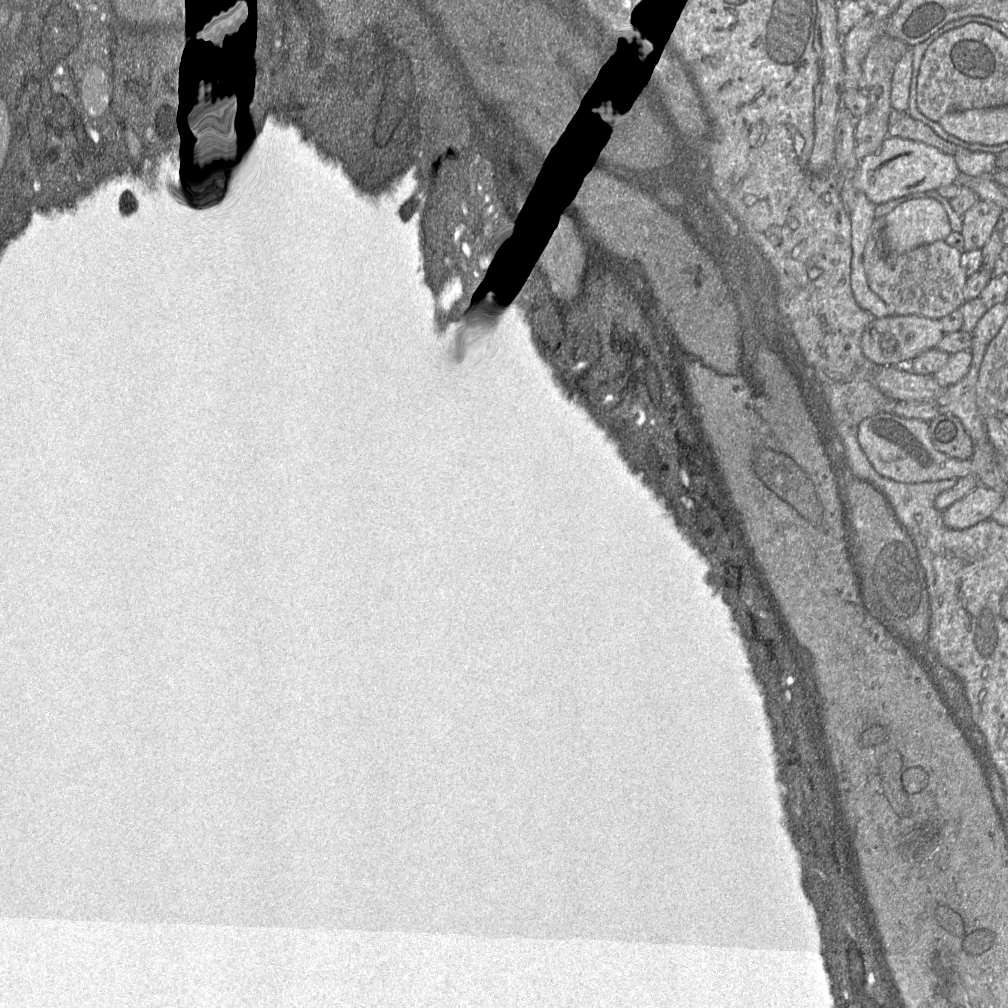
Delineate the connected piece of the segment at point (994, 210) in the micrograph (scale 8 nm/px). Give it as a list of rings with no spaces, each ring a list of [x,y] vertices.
[[[978,200],[962,216],[963,251],[981,250],[994,231],[1002,209],[993,202]]]

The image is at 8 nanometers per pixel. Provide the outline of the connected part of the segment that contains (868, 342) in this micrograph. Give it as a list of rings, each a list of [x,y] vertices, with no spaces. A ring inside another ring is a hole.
[[[919,316],[873,318],[863,332],[861,349],[876,366],[905,366],[925,351],[936,348],[943,336],[939,320]]]

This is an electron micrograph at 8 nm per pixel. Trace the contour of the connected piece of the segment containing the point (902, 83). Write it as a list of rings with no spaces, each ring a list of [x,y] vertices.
[[[909,48],[896,64],[891,80],[891,107],[906,112],[909,107],[909,88],[912,75],[913,51]]]

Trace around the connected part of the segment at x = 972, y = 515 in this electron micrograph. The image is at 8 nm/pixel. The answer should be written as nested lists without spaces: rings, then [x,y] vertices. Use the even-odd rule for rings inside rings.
[[[977,485],[965,497],[957,500],[942,512],[943,523],[950,529],[965,529],[990,519],[1005,494]]]

